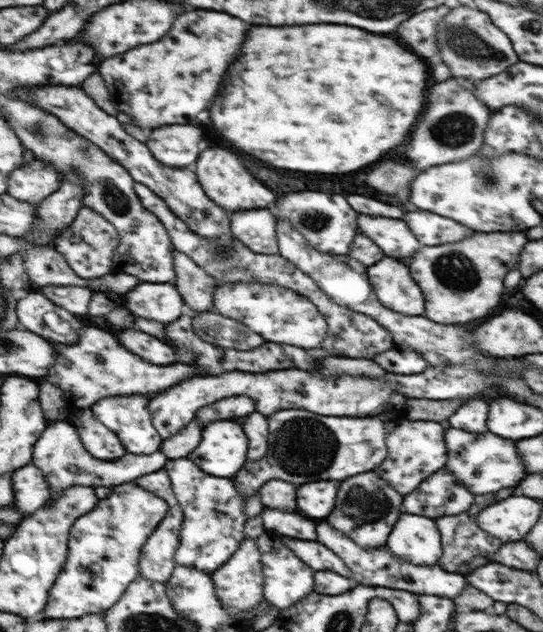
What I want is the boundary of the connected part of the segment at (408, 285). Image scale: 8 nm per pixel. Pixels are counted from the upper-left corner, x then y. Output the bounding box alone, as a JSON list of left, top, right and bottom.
[367,256,424,316]

